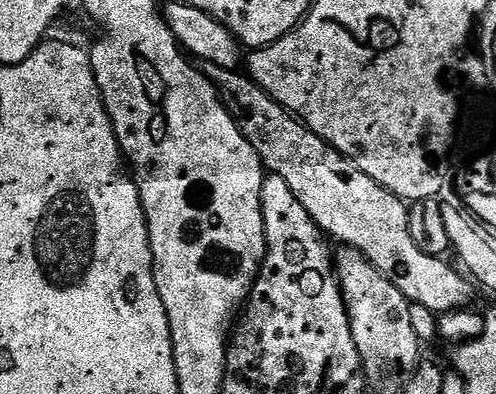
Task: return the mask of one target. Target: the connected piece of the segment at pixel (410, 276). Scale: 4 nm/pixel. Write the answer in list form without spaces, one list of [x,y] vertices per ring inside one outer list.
[[[211,63],[205,64],[204,70],[218,88],[244,137],[261,157],[263,168],[288,181],[288,189],[296,193],[296,201],[304,205],[314,224],[331,240],[339,239],[339,244],[360,252],[406,299],[424,305],[424,309],[432,309],[437,316],[461,311],[473,304],[470,302],[474,299],[475,284],[457,266],[449,267],[445,258],[424,253],[420,245],[416,245],[410,232],[410,212],[403,200],[372,181],[355,163],[325,143],[315,131],[260,89],[249,74]]]

